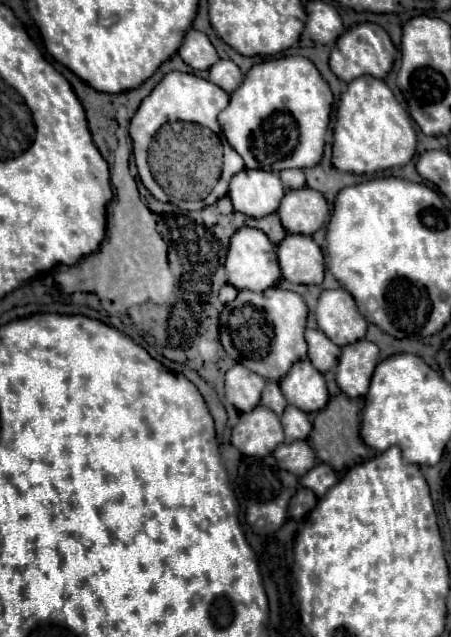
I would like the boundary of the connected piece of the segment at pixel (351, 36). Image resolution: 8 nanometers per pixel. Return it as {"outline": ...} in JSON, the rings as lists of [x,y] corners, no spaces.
{"outline":[[[361,23],[351,29],[347,29],[341,39],[337,39],[331,57],[329,57],[329,67],[331,71],[345,83],[361,77],[361,75],[371,75],[377,79],[385,79],[385,75],[393,67],[393,57],[395,57],[395,45],[391,43],[389,35],[373,23]]]}

